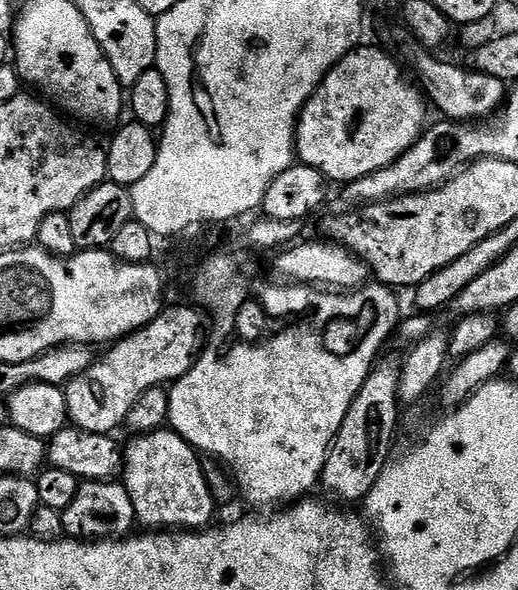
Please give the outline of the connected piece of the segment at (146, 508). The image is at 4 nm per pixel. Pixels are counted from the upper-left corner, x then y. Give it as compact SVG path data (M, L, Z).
M172 430L143 432L133 439L124 448L124 483L137 523L146 530L209 529L216 505L195 448Z

